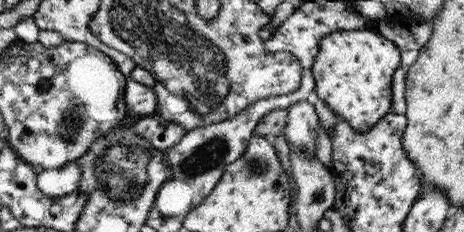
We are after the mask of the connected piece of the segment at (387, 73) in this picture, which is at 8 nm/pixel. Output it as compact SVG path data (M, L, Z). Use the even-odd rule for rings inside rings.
M367 29L351 31L341 30L326 35L321 41L317 59L314 61L314 80L316 83L314 95L321 98L327 107L341 120L350 122L350 125L359 133L369 131L387 113L391 111L391 90L393 89L395 69L402 63L401 50L378 33Z

